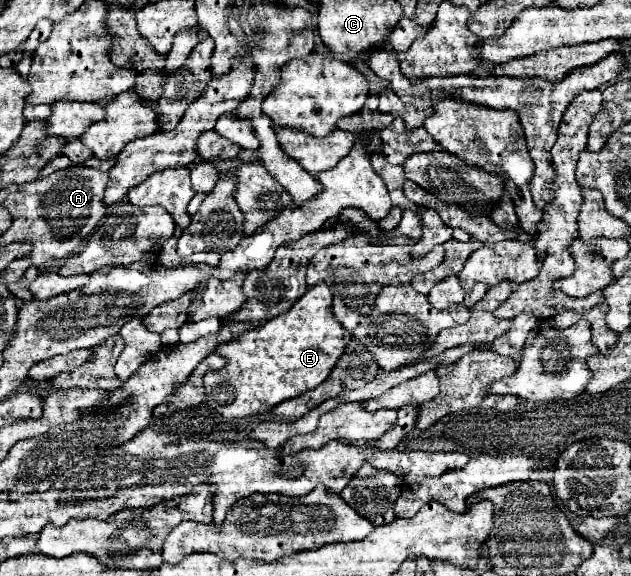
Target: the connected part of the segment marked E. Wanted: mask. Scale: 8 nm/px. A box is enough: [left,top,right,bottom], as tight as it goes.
[204,283,348,419]

